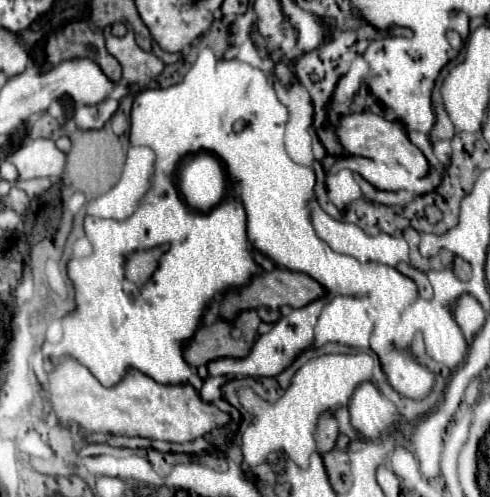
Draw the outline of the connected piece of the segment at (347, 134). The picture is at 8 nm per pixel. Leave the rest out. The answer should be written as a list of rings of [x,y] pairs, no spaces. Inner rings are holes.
[[[368,109],[359,114],[341,116],[339,128],[337,128],[337,138],[339,138],[341,146],[345,148],[345,152],[351,156],[363,156],[363,158],[371,158],[371,160],[379,160],[379,162],[387,162],[387,164],[401,164],[417,178],[423,178],[427,174],[427,160],[419,152],[419,148],[415,148],[409,142],[407,134],[401,128],[393,126],[379,112],[375,114]]]

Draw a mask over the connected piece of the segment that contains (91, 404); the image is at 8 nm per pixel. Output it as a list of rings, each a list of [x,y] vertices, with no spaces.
[[[65,356],[63,362],[49,370],[49,404],[51,414],[61,426],[75,426],[83,432],[109,432],[125,436],[143,436],[149,440],[187,442],[203,436],[215,426],[229,422],[229,416],[211,404],[205,404],[197,390],[189,384],[157,384],[139,370],[127,370],[117,386],[101,386],[87,368],[75,358]]]

